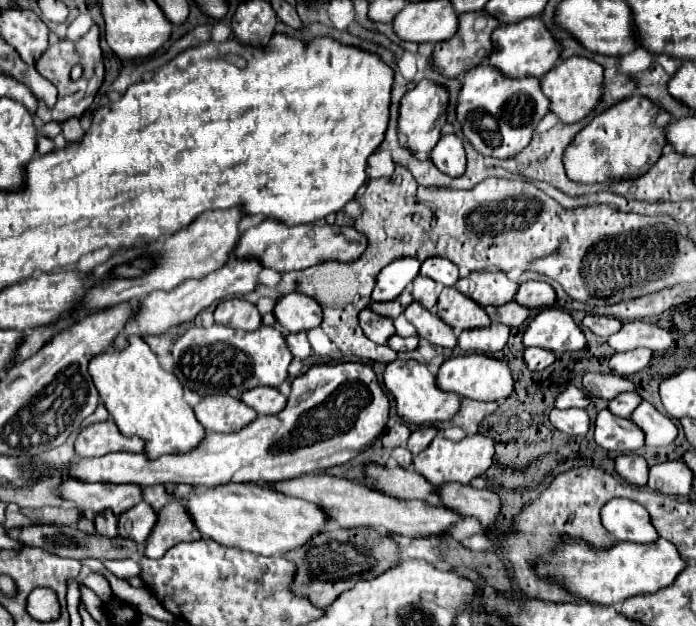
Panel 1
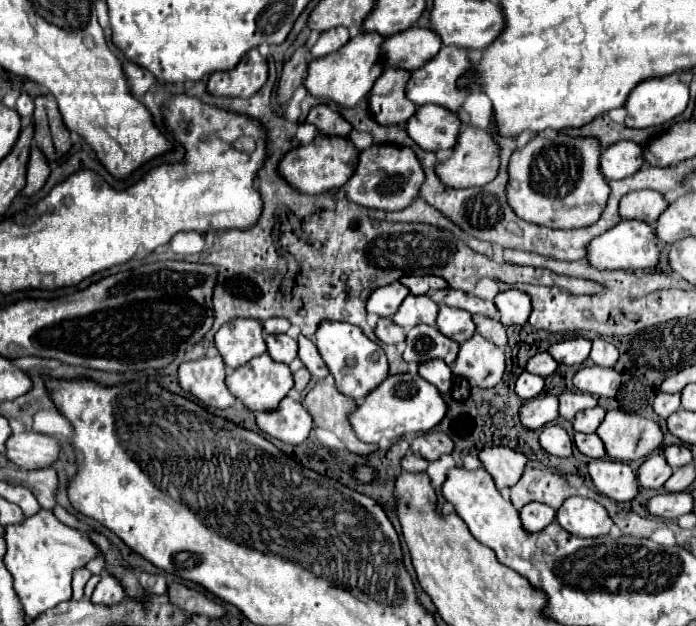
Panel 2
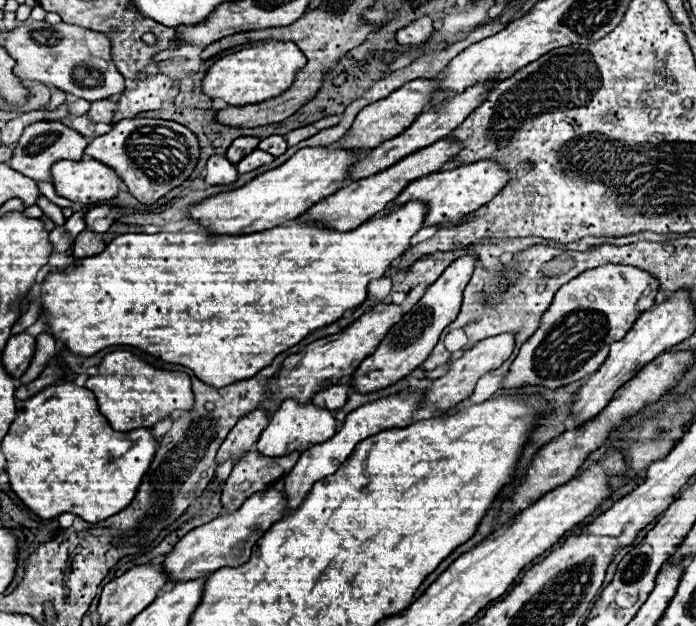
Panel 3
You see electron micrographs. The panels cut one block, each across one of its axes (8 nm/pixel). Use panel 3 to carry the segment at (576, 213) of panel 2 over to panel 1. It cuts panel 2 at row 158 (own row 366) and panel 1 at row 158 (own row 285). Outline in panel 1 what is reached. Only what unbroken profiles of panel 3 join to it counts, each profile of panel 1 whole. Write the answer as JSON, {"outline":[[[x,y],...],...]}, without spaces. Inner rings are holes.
{"outline":[[[634,94],[614,104],[612,108],[596,116],[584,130],[580,130],[578,136],[572,140],[572,144],[566,148],[564,166],[568,170],[568,178],[584,184],[594,184],[594,182],[610,182],[610,180],[632,180],[642,176],[662,156],[664,146],[668,144],[668,140],[664,138],[664,130],[668,128],[670,120],[672,120],[670,114],[664,114],[660,106],[652,106],[652,102],[648,102],[648,98],[644,96]]]}

